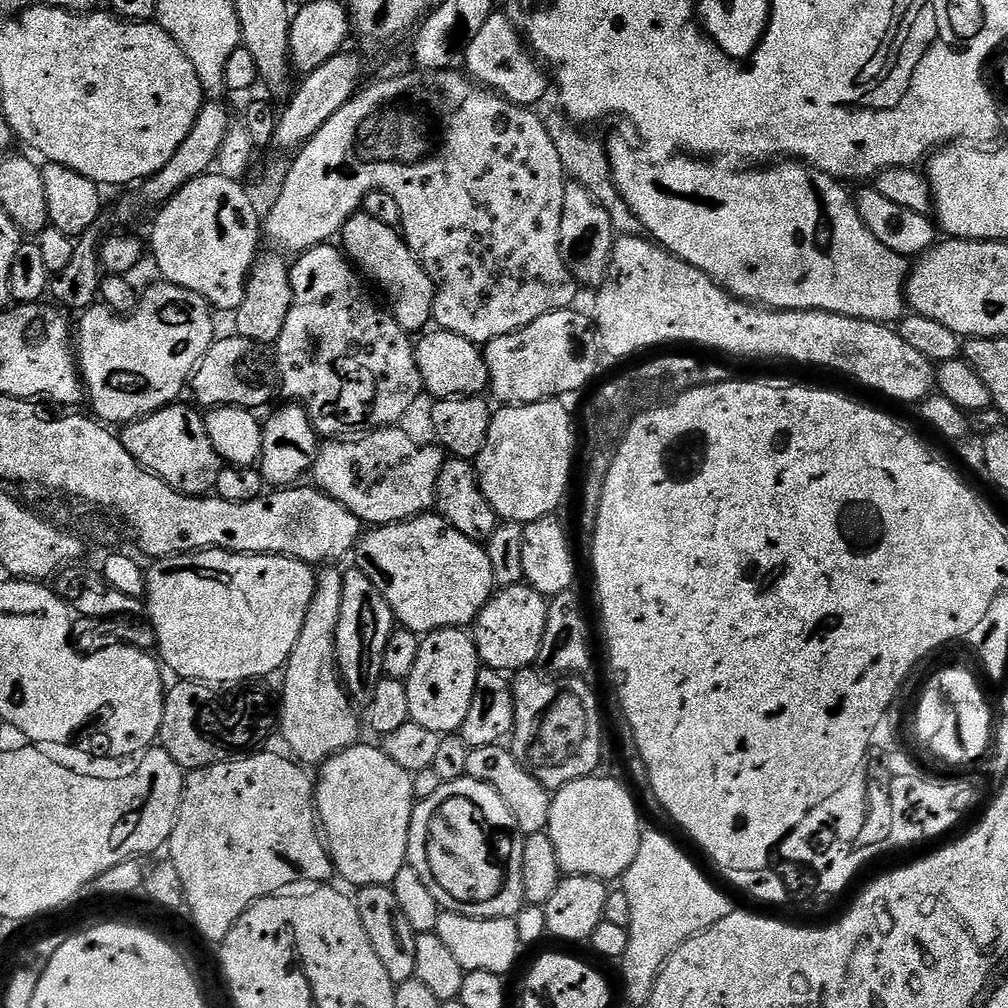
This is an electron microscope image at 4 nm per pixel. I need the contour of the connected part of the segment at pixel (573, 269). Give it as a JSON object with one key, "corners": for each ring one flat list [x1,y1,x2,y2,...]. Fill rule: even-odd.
{"corners":[[565,183,562,198,562,234,560,235,560,253,564,264,570,270,572,279,577,285,584,284,591,290,599,289,608,277,608,267,612,265,612,245,614,229,610,214,590,198,590,194,581,184]]}

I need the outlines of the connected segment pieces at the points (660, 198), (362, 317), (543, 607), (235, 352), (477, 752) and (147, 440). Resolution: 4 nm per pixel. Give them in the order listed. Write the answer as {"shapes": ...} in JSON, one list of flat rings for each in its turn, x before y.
{"shapes":[[[620,136,614,137,610,142,607,141,606,151,608,165,612,168,612,180,620,191,621,198,626,202,626,206,630,206,630,210,638,218,641,229,664,251,672,253,682,262,705,272,713,282,719,284,728,295,736,297,737,300,777,312,828,313,831,316,868,321,873,325,883,326,895,325,905,315,909,261,905,257,897,255,896,252,891,252,886,246,882,246,882,242,878,242,878,238,874,238,874,234,870,234,866,222,862,222,862,218,858,214,855,199,851,195,848,197,848,192,844,189,847,187,843,183,833,180,830,176,817,174,803,162,776,162,771,166,761,167,759,170,731,172,728,169,731,167,721,166,719,163,709,162,704,158,676,154,665,159,668,160,665,164,643,164,639,154]],[[331,243,317,244,309,252,299,253,297,260,300,261,297,264,293,263,291,265,292,305,290,306,290,314,286,314,286,326,282,326,282,334,277,338,274,345,277,376,275,376,275,379,278,381,279,391,281,388,292,399,289,401,295,402,307,412,317,437,323,438,328,442,336,442,341,438,352,438,357,434,364,434,369,430,375,430,377,428,390,428,399,425,401,423,400,419,415,406,416,399,422,396,424,392,424,383,422,382,420,371,416,365,416,349,413,341,408,341,411,340,409,333,404,332,402,326,398,326,395,318,391,314,386,314,385,309,381,305,380,309,372,301,371,294,364,289,365,281,358,275,357,269,349,263,345,253,339,247,336,247,337,249,332,247,333,245]],[[513,586,497,591,474,621,476,653,480,656,481,665,505,674,531,669,540,658,548,606,549,601,545,597,527,586]],[[229,334,225,340,217,339,192,374,190,392,192,388,192,396,197,400,195,403,204,410,221,406,260,410,260,407,271,398,274,384,270,376,268,381,255,351,257,352,257,349,249,341,235,334]],[[503,743,471,749,466,758,466,770,467,779,486,782,486,786,498,790,502,802,510,806,510,814,514,814,525,836,533,836,547,829,553,793,544,788,534,774,525,770,522,762,518,762,518,758,514,758,514,754]],[[180,402,169,404,168,407,160,408,154,414,127,425,122,432,124,448,139,462,141,468,162,478,166,486,170,486,181,496,204,498,215,489,222,461,210,442,204,416,195,407,183,408,182,405]]]}

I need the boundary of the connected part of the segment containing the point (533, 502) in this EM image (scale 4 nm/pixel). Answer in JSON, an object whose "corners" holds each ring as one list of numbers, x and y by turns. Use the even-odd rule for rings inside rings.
{"corners":[[559,399,543,400,537,404,522,404,519,406,504,406,493,415,490,426,488,427,488,437,482,446,479,456,474,461,474,467,480,477,480,489,482,494,486,494,486,502,490,502,490,506,496,511,497,517,501,521,510,524,535,524,537,520,546,520,553,515,552,512,564,500,564,495,568,492,568,479,572,476,572,451,576,448,576,436,572,433,572,416,563,408]]}

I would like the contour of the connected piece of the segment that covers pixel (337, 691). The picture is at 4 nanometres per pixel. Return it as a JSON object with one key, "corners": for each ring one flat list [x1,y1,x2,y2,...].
{"corners":[[324,566,316,572,316,593,310,602,302,634,282,669,284,693,280,696,280,708,278,704,278,732,288,743,287,751,304,766,319,766,339,752,354,747,361,739,362,720,356,717,357,709,350,703,336,658,338,614,342,610,344,593,344,577,341,569,336,568,339,567]]}

